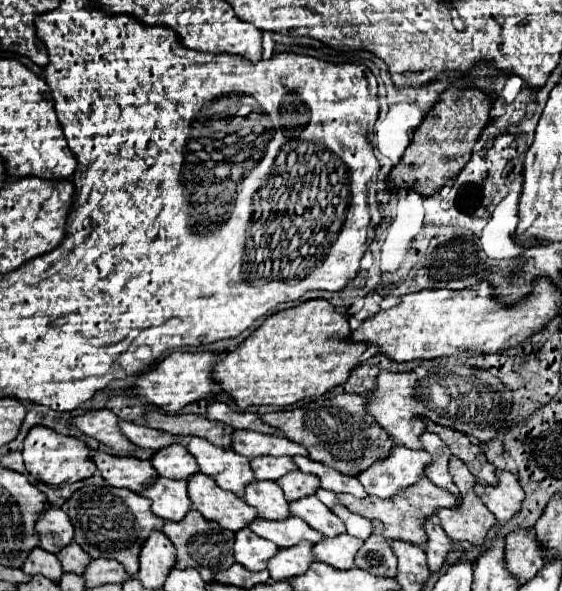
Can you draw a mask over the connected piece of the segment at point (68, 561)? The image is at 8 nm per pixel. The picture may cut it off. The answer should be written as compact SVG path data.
M76 542L64 546L64 550L60 550L56 556L66 572L76 572L76 574L82 574L84 566L90 562L90 556Z

